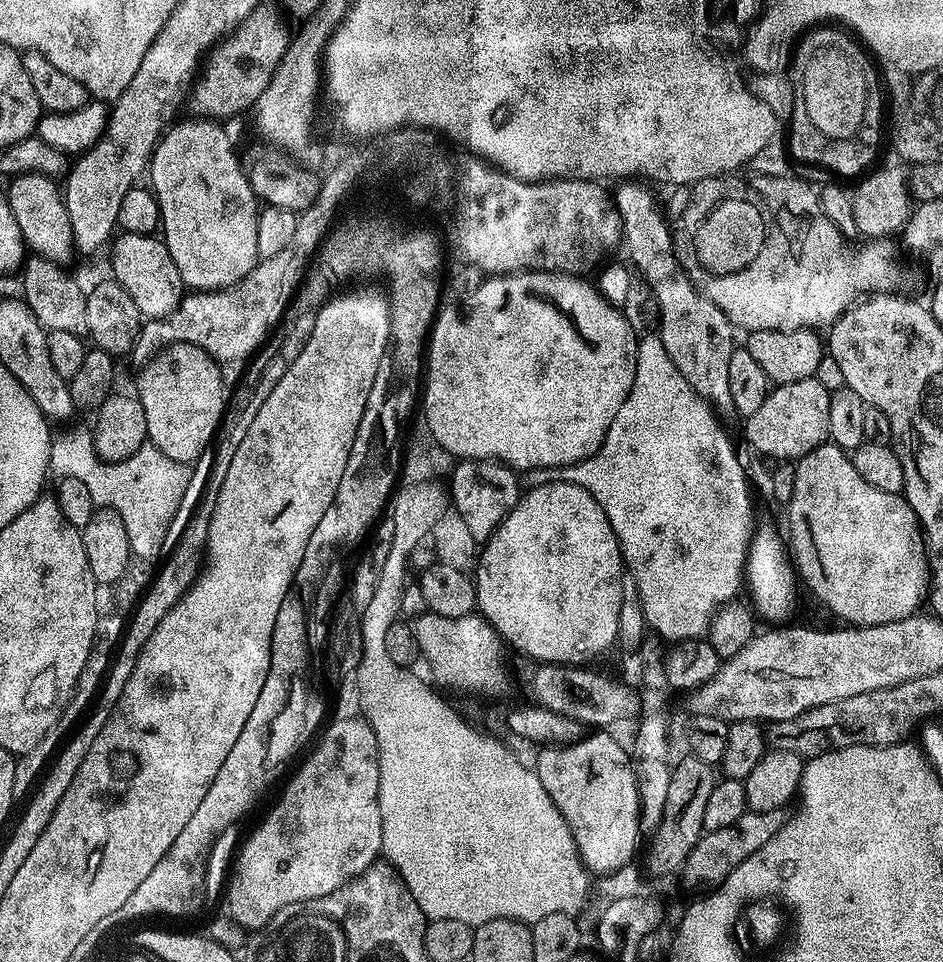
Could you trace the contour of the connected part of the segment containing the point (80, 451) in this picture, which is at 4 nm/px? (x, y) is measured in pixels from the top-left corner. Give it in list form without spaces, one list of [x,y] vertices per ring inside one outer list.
[[[76,432],[73,436],[57,435],[50,450],[50,468],[57,477],[78,478],[78,482],[90,490],[97,509],[111,510],[119,514],[130,538],[133,557],[144,564],[155,565],[161,559],[160,551],[168,540],[168,531],[184,504],[188,492],[189,465],[166,458],[150,442],[137,450],[135,456],[126,461],[128,472],[104,472],[106,464],[96,454],[93,433]]]

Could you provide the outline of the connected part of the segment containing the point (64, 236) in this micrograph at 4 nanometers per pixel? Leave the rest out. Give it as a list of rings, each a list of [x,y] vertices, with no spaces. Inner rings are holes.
[[[38,172],[13,175],[7,182],[10,210],[14,213],[14,222],[18,222],[25,245],[37,256],[61,266],[67,265],[67,260],[74,256],[74,234],[61,185],[56,185],[51,175]]]

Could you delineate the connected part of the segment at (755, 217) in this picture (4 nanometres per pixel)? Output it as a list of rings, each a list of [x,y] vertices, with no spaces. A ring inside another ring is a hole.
[[[745,198],[722,202],[702,222],[702,226],[698,226],[694,234],[695,259],[713,276],[734,274],[750,266],[750,262],[758,258],[758,250],[762,250],[766,235],[766,216],[761,205],[756,202],[751,204],[750,200]]]

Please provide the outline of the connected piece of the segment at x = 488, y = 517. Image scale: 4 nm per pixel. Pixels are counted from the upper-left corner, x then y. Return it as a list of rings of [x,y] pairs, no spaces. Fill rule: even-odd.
[[[460,460],[451,469],[451,480],[451,507],[466,522],[467,529],[477,542],[491,538],[492,531],[505,520],[522,495],[517,473],[498,460]]]

